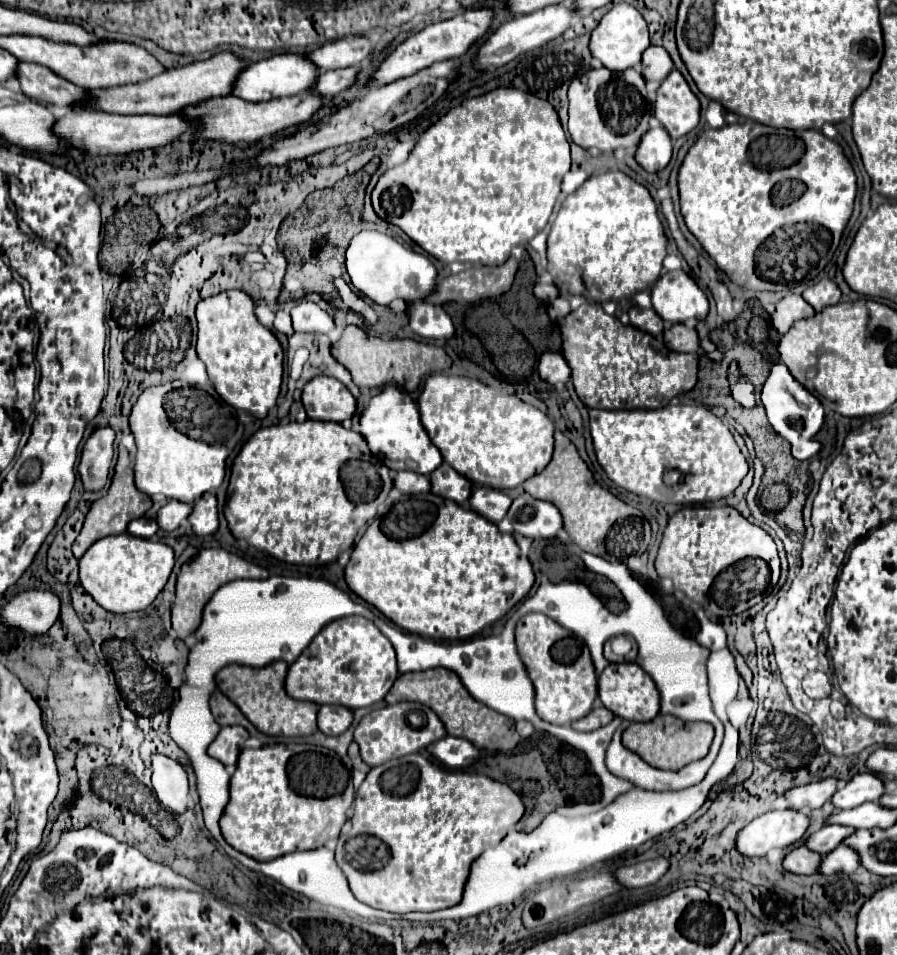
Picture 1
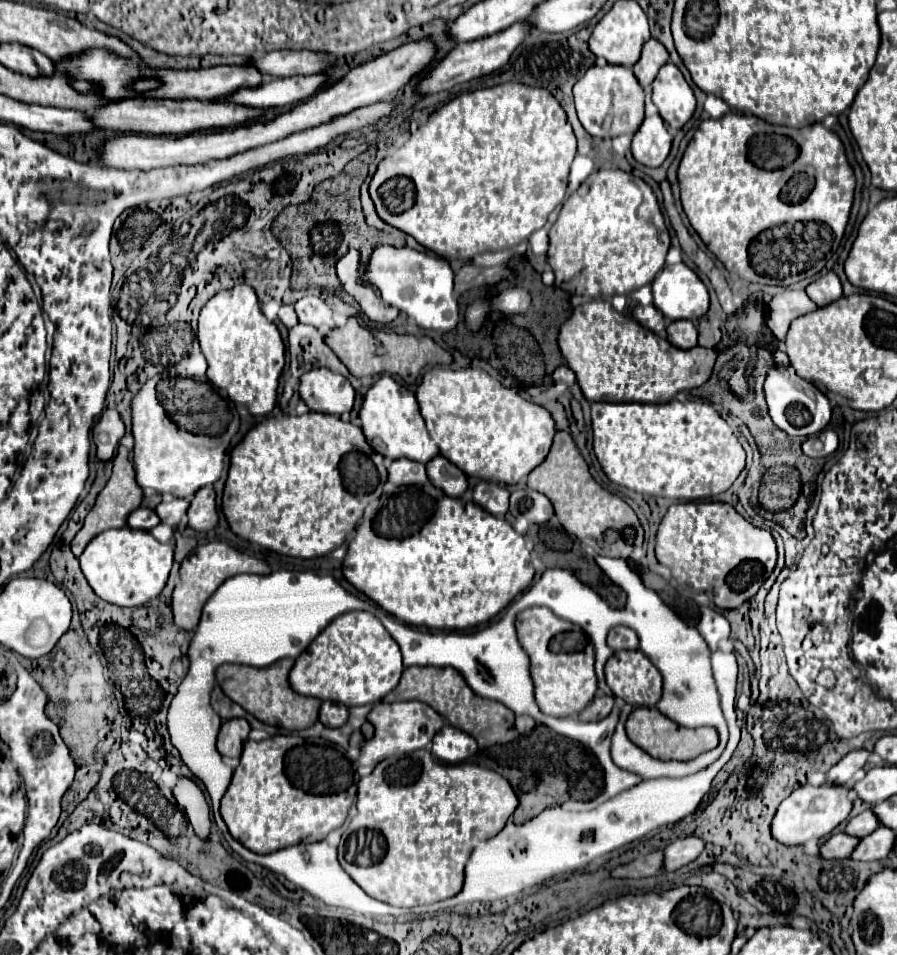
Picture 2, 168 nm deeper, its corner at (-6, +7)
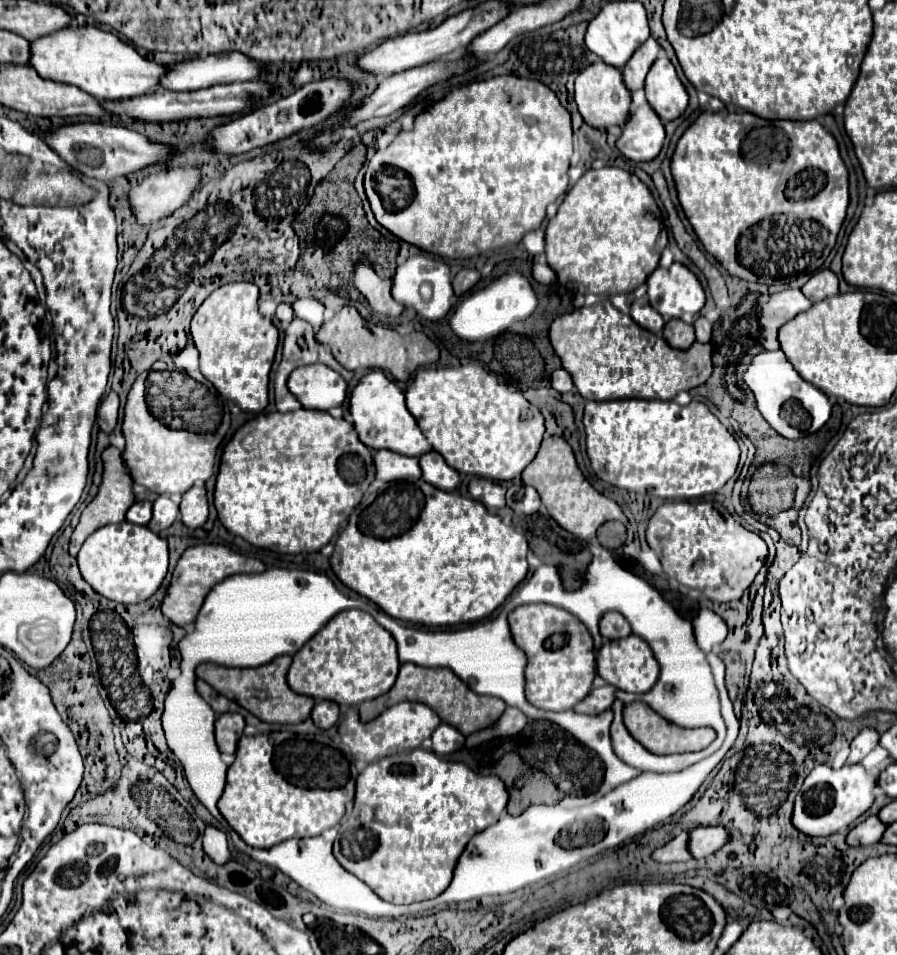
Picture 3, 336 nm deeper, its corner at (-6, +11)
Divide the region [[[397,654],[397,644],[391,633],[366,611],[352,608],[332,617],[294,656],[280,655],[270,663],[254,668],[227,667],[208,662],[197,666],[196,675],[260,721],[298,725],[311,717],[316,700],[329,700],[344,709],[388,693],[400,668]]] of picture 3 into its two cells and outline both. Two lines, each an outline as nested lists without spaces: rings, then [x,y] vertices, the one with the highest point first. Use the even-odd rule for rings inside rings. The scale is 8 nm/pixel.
[[[348,609],[332,617],[294,656],[287,683],[295,693],[329,700],[344,709],[359,706],[388,693],[398,676],[400,662],[391,633],[376,618],[360,609]]]
[[[280,655],[270,663],[254,668],[227,667],[208,662],[197,666],[196,675],[221,695],[247,709],[260,721],[298,725],[311,717],[316,700],[291,690],[286,680],[291,664],[292,656],[289,655]]]

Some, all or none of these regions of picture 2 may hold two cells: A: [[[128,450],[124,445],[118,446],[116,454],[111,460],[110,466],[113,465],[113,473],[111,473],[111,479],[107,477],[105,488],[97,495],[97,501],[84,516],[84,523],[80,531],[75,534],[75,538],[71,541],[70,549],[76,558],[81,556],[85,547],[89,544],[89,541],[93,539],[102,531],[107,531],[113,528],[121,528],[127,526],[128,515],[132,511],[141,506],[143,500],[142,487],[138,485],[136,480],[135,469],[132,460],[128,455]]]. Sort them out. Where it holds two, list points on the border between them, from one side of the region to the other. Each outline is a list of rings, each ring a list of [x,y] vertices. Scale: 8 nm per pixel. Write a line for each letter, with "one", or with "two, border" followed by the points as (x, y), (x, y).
A: one

